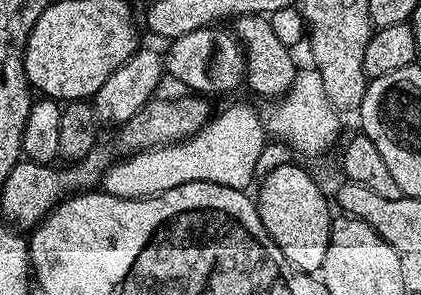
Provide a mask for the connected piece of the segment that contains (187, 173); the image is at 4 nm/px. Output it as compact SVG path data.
M227 106L216 113L211 121L193 138L184 142L175 142L172 146L154 146L148 150L137 150L123 156L120 162L112 161L103 171L102 189L109 196L118 198L151 198L161 192L169 192L169 188L177 188L181 184L208 182L221 184L234 190L246 191L251 181L257 178L257 160L261 157L264 146L269 142L269 134L265 129L264 119L251 106Z

